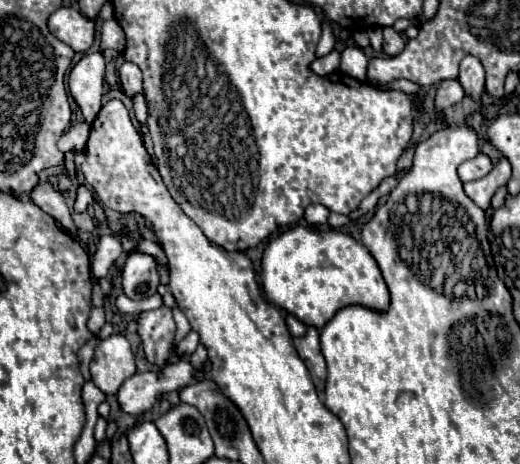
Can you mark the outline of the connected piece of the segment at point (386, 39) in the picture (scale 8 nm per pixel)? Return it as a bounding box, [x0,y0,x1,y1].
[383,27,405,55]

